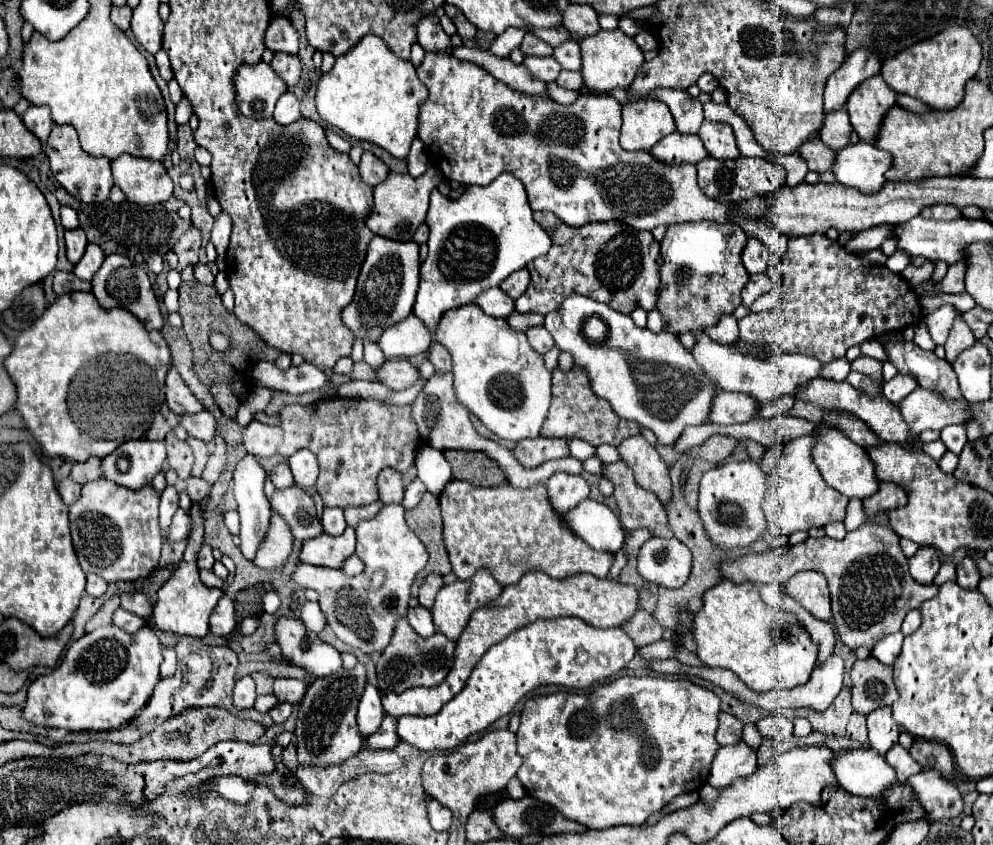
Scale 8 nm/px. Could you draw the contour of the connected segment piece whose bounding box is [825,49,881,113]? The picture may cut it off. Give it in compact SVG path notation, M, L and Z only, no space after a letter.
M865 49L851 53L841 69L837 69L837 73L833 73L825 85L825 113L845 107L849 95L857 89L857 85L873 75L879 75L879 69L881 63L877 55L871 55Z

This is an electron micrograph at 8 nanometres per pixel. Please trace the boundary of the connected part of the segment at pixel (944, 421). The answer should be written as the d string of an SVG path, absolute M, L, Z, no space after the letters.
M917 387L897 405L901 417L909 425L911 437L925 429L943 429L953 423L965 423L971 413L965 403L947 403L937 393Z

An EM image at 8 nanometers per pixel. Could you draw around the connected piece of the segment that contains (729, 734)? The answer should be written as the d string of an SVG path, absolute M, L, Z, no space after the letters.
M719 713L719 729L715 735L719 745L733 745L741 741L741 731L743 731L743 723L737 717L729 713Z

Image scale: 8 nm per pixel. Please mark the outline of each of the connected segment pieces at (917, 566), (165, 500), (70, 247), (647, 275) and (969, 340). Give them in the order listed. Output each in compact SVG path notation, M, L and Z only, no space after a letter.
M919 547L919 551L909 559L911 575L923 585L933 583L937 571L939 571L939 565L941 565L941 561L933 547Z
M167 487L161 495L161 507L159 507L161 533L167 531L167 527L171 525L171 519L177 513L177 509L179 509L179 491L177 491L177 487Z
M81 227L77 229L67 229L65 231L65 247L67 247L67 259L75 265L83 253L85 253L85 247L87 247L87 237L85 237L85 231Z
M537 211L535 221L553 237L553 247L547 255L541 255L527 265L531 287L515 301L519 313L551 313L573 293L607 303L625 315L637 307L643 307L645 311L657 309L661 243L655 241L649 231L637 231L621 221L569 227L549 211Z
M959 313L957 319L955 319L955 323L953 323L953 329L949 333L949 339L945 343L945 359L949 363L953 363L957 359L957 353L969 349L969 345L973 345L973 341L975 341L975 337L969 331L969 327L963 323L961 313Z

